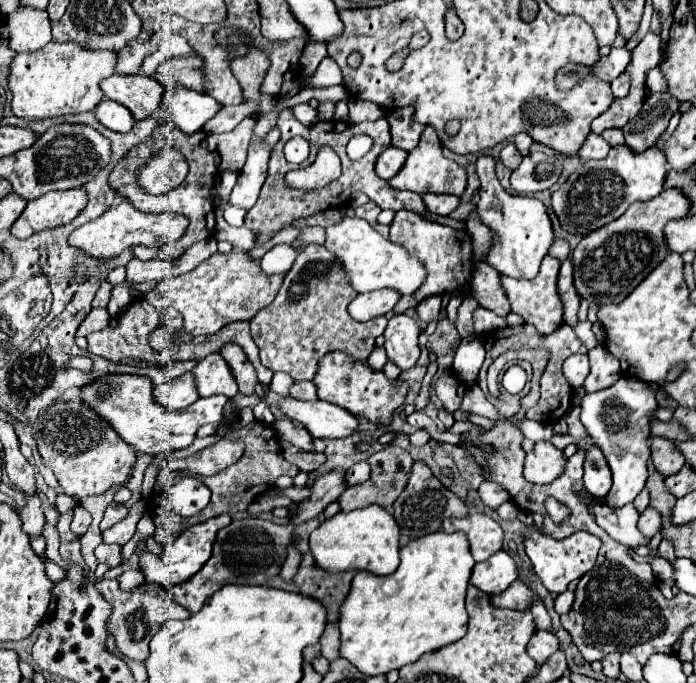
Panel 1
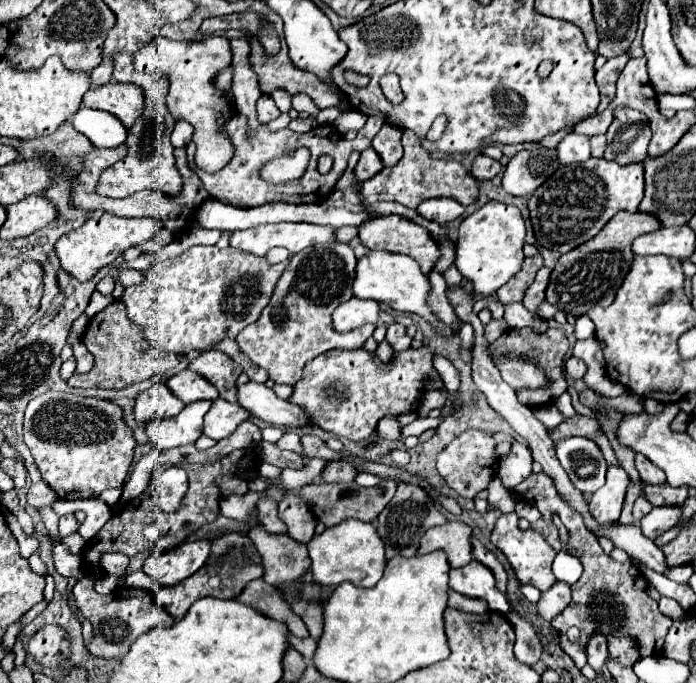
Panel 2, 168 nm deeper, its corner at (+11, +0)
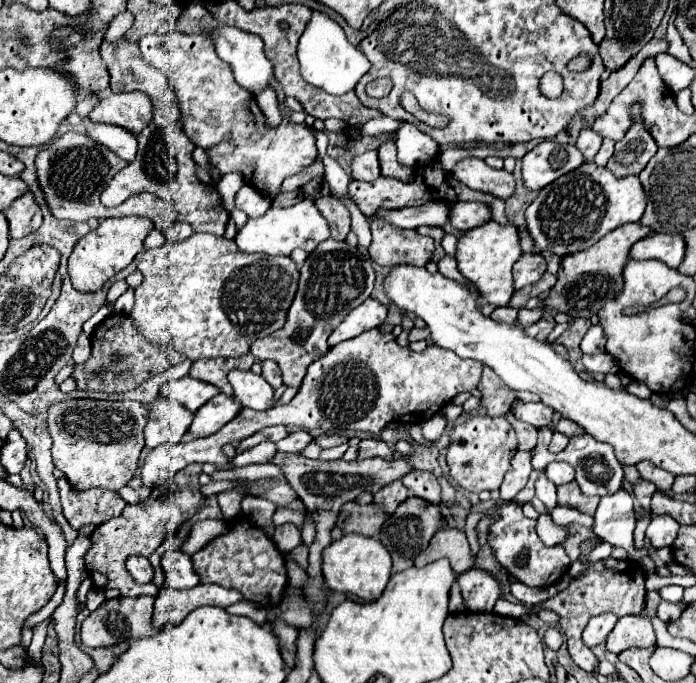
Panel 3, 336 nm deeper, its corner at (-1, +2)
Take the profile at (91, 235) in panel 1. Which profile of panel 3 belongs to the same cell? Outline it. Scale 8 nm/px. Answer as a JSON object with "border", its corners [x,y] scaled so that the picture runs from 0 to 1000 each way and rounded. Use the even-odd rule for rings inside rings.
{"border":[[[152,319],[138,337],[121,346],[98,378],[98,401],[112,428],[141,428],[164,401],[181,392],[198,369],[204,369],[207,348],[221,337],[210,319]]]}

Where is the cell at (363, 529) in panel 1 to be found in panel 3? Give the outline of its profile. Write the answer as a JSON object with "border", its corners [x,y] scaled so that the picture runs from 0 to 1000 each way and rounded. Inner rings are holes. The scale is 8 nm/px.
{"border":[[[514,782],[491,785],[491,791],[477,794],[463,808],[463,817],[466,817],[463,843],[466,843],[468,861],[477,867],[486,867],[486,870],[517,876],[523,881],[540,878],[563,843],[560,811],[537,788],[526,788],[526,785],[514,785]]]}

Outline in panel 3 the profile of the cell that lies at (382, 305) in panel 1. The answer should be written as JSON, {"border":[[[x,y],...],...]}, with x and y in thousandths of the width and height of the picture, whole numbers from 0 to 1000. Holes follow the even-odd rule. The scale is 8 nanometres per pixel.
{"border":[[[529,436],[526,442],[520,442],[514,451],[509,451],[497,466],[494,471],[489,471],[489,477],[474,489],[471,495],[471,507],[483,507],[494,498],[503,498],[503,495],[511,495],[514,489],[526,486],[526,483],[534,483],[534,480],[543,480],[546,474],[552,474],[555,469],[555,460],[557,460],[557,451],[552,445],[546,445],[543,439],[534,439]]]}

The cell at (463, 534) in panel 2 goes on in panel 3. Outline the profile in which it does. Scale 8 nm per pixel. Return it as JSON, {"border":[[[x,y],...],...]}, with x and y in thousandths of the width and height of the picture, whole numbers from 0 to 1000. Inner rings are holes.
{"border":[[[649,773],[629,776],[621,785],[615,802],[609,808],[603,808],[603,814],[595,820],[595,829],[603,832],[629,817],[644,817],[647,829],[655,840],[664,840],[681,829],[681,817],[675,814],[675,799],[672,799],[670,782],[664,776],[649,776]]]}

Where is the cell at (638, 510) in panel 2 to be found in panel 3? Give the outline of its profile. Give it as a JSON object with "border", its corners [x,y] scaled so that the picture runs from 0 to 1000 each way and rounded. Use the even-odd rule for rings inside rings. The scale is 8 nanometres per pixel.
{"border":[[[917,703],[911,712],[908,712],[908,723],[914,726],[917,738],[925,744],[925,747],[934,747],[934,732],[937,732],[937,723],[943,720],[943,712],[931,703]]]}

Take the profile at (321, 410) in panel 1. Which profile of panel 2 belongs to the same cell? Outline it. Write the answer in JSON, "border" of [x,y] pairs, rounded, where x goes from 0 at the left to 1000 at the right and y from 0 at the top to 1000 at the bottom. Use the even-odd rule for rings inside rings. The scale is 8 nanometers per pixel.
{"border":[[[356,559],[351,565],[342,565],[342,592],[391,624],[408,627],[448,624],[448,618],[443,618],[443,606],[437,606],[431,594],[420,594],[420,589],[399,583],[379,562]]]}

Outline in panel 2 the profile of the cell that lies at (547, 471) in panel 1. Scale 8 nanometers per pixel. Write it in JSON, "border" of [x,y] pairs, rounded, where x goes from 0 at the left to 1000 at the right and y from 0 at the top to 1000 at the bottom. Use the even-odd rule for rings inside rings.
{"border":[[[739,647],[736,662],[718,676],[716,697],[721,700],[721,709],[727,714],[739,714],[764,694],[764,679],[767,679],[767,671],[759,653]]]}

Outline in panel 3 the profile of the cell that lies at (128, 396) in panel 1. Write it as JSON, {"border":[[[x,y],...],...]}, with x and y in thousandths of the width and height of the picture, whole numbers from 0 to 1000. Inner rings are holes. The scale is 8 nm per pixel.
{"border":[[[319,574],[313,580],[307,580],[305,586],[299,586],[282,606],[279,606],[279,618],[267,635],[270,641],[293,641],[302,638],[307,633],[313,633],[316,624],[328,621],[328,615],[339,612],[339,606],[348,600],[348,594],[333,583],[333,580],[322,580]]]}

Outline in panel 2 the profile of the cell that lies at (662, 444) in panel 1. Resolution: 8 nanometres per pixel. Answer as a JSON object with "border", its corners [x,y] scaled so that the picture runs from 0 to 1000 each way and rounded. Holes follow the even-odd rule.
{"border":[[[914,665],[914,685],[920,691],[920,700],[928,709],[951,709],[951,706],[957,706],[954,691],[945,682],[937,682],[937,676],[931,676],[931,671],[925,671],[925,665]]]}

